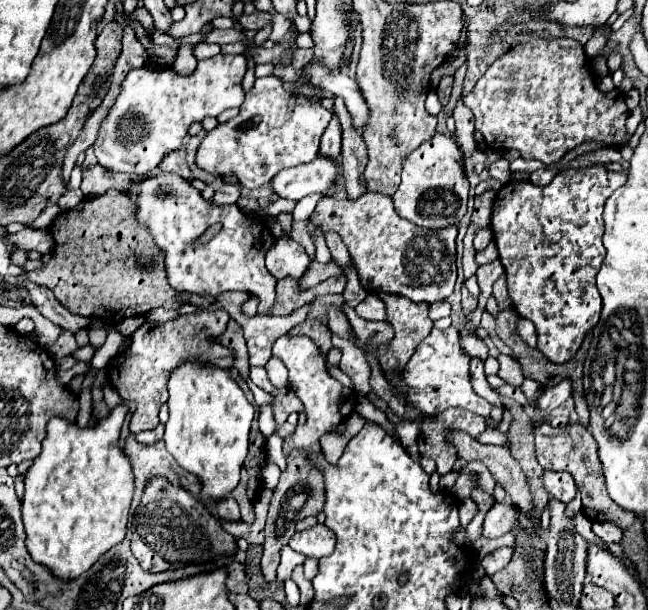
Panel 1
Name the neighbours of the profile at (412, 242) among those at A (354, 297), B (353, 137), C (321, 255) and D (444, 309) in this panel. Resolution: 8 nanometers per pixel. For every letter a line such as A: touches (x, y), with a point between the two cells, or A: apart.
A: touches (359, 280)
B: touches (357, 197)
C: touches (319, 227)
D: touches (438, 300)

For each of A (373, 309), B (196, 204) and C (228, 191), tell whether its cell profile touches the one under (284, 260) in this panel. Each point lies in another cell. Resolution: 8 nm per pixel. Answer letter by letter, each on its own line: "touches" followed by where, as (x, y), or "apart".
A: apart
B: touches (265, 262)
C: apart

